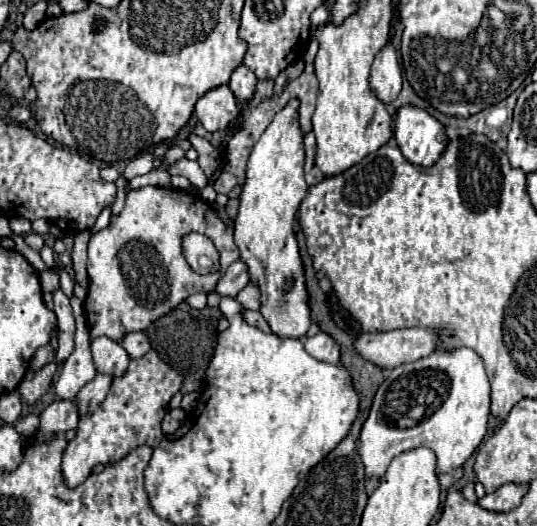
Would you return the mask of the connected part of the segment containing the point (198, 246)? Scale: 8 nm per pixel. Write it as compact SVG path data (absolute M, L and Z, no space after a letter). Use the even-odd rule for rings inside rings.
M187 234L183 242L183 254L197 274L213 274L219 270L219 254L213 242L203 234Z

